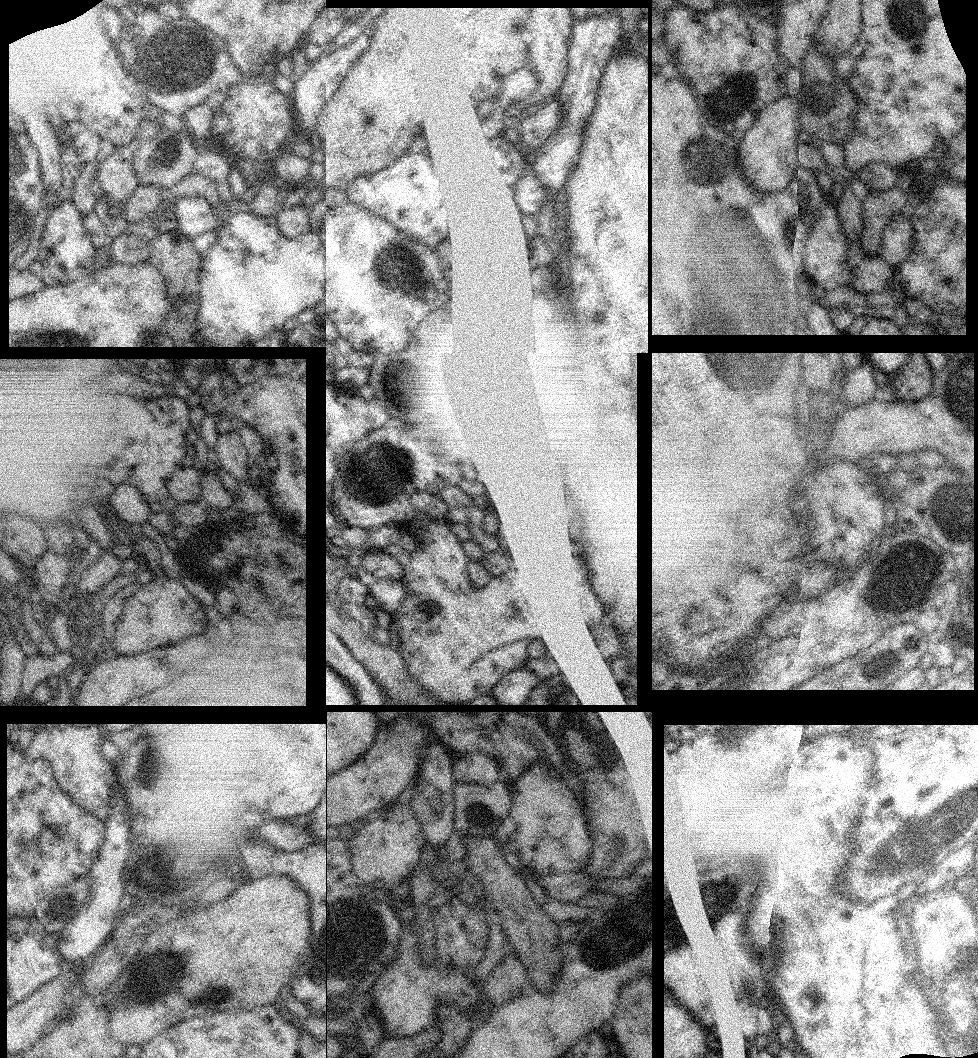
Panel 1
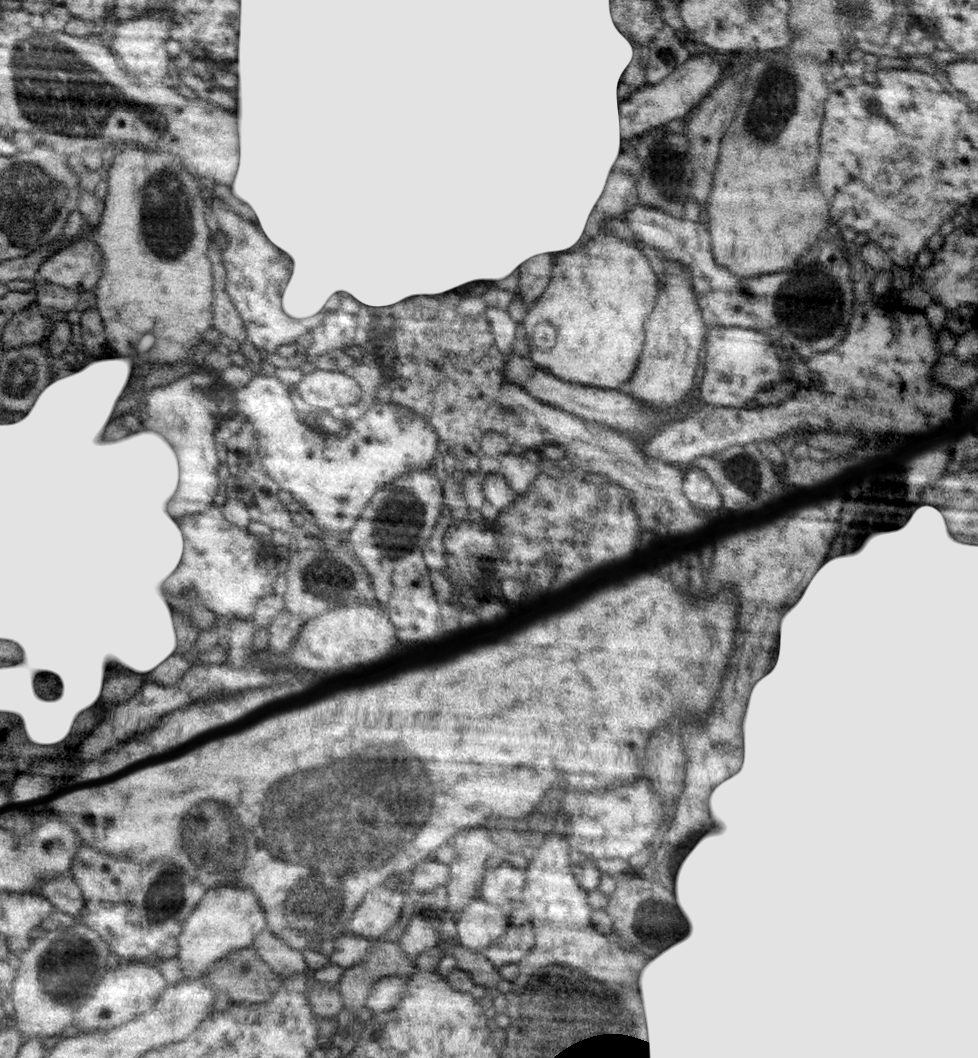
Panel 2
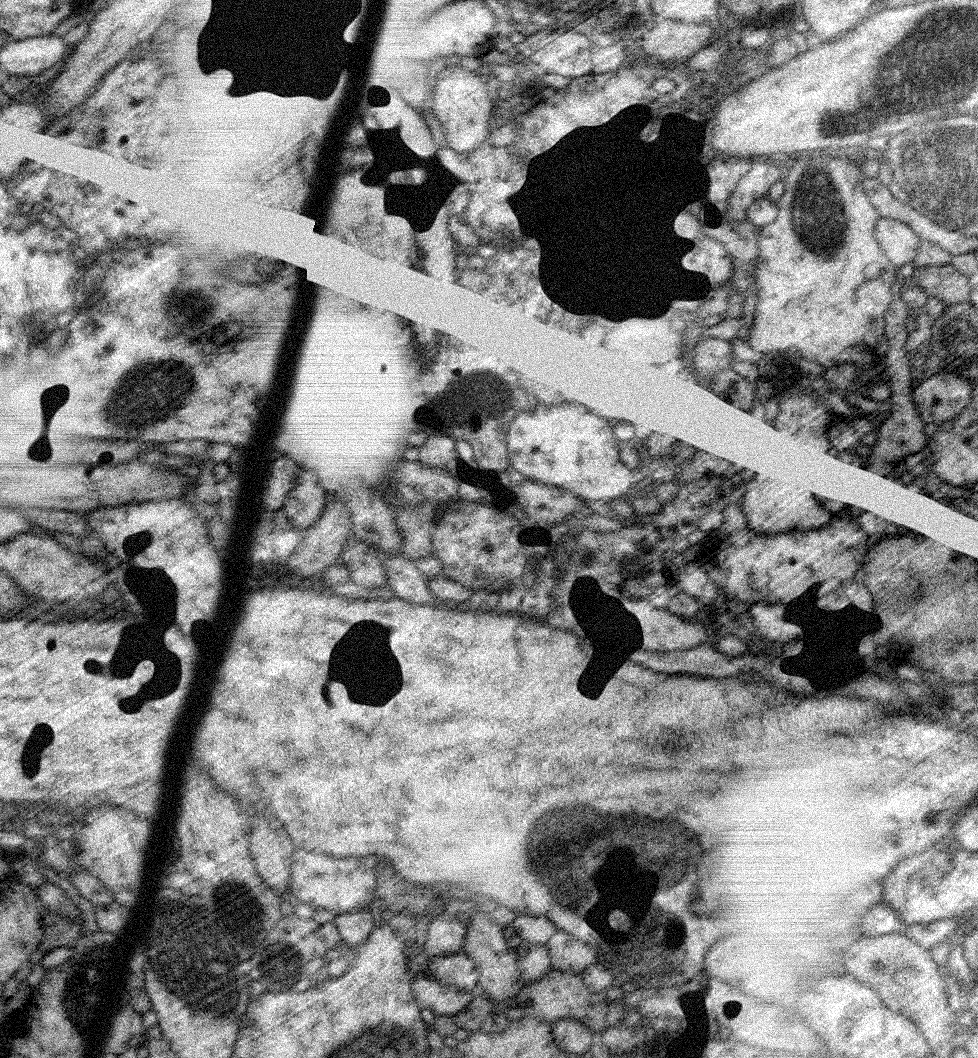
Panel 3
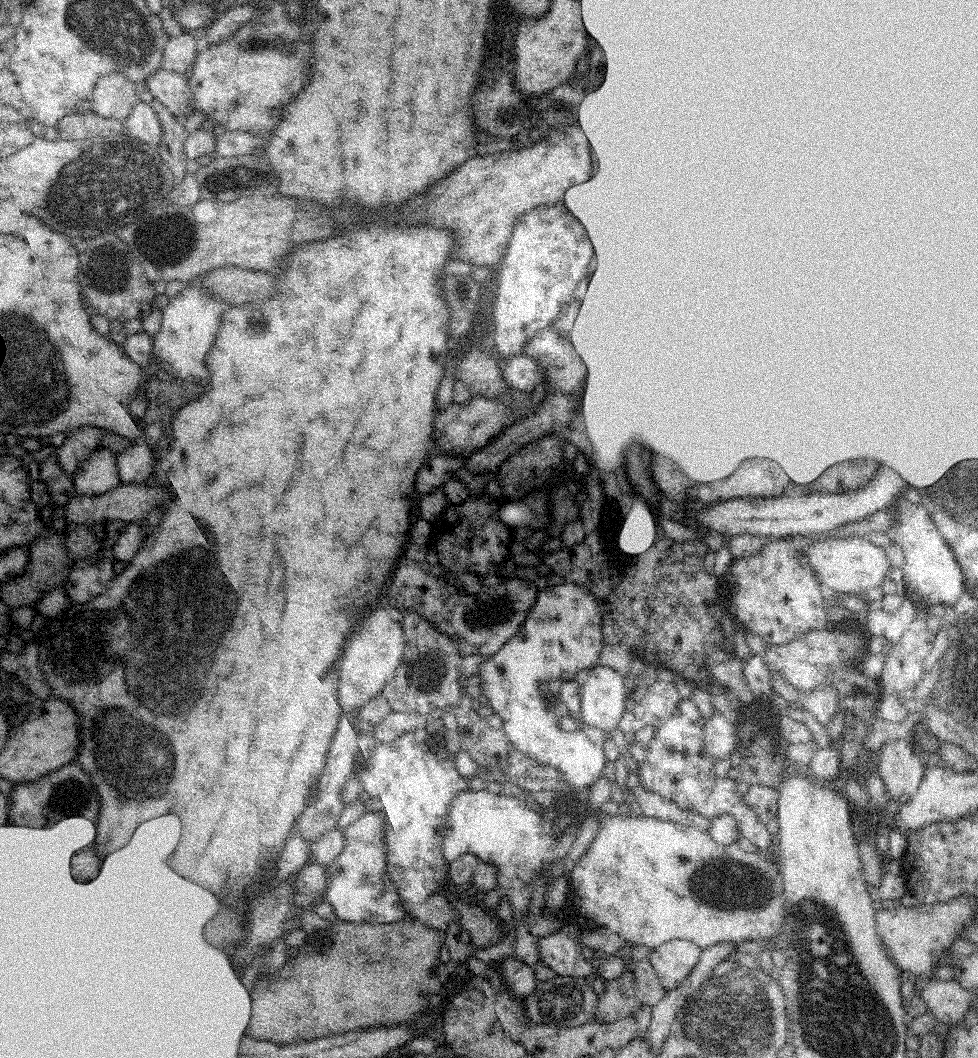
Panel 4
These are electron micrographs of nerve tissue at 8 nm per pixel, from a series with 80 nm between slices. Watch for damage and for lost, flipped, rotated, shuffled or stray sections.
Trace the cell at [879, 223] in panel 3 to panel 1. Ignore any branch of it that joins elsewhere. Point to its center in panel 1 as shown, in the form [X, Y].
[65, 241]

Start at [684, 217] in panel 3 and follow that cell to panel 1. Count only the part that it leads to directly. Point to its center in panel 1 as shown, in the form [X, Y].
[129, 505]

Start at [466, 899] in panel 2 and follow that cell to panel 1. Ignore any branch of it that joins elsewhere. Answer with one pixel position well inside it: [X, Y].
[813, 370]

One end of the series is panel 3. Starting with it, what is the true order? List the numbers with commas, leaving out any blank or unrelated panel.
3, 4, 2, 1

